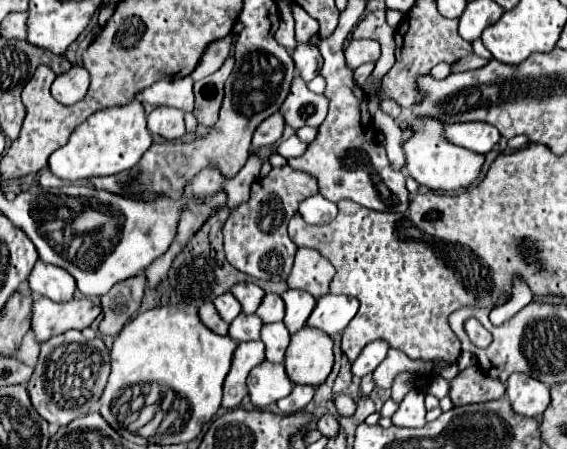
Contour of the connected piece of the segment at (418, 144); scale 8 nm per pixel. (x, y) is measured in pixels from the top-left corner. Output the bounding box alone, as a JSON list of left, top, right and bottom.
[403,118,485,192]

